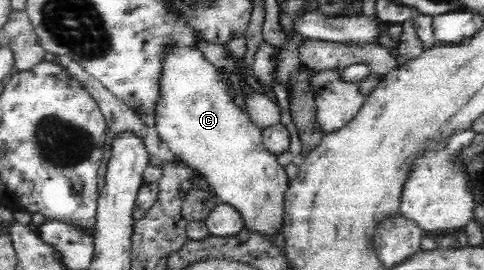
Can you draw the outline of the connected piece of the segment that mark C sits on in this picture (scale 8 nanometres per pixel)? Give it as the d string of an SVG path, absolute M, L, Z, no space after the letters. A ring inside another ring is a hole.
M170 43L164 47L160 57L159 90L153 107L156 132L168 145L169 150L182 163L189 165L202 179L220 203L230 204L241 215L244 229L258 236L276 241L282 229L284 199L290 185L285 167L278 164L276 154L270 153L263 144L262 129L254 126L239 103L230 97L221 73L198 47Z

